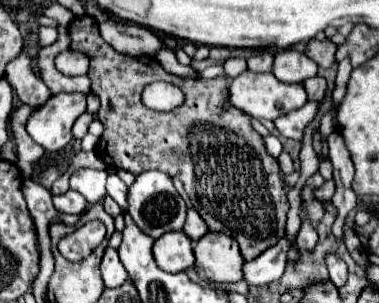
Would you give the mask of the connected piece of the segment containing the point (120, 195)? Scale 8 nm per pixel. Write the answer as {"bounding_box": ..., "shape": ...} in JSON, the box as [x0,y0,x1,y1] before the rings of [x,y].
{"bounding_box":[106,174,128,202],"shape":[[[110,174],[110,176],[108,176],[108,184],[106,184],[106,192],[108,192],[116,202],[126,202],[128,186],[126,186],[116,174]]]}

